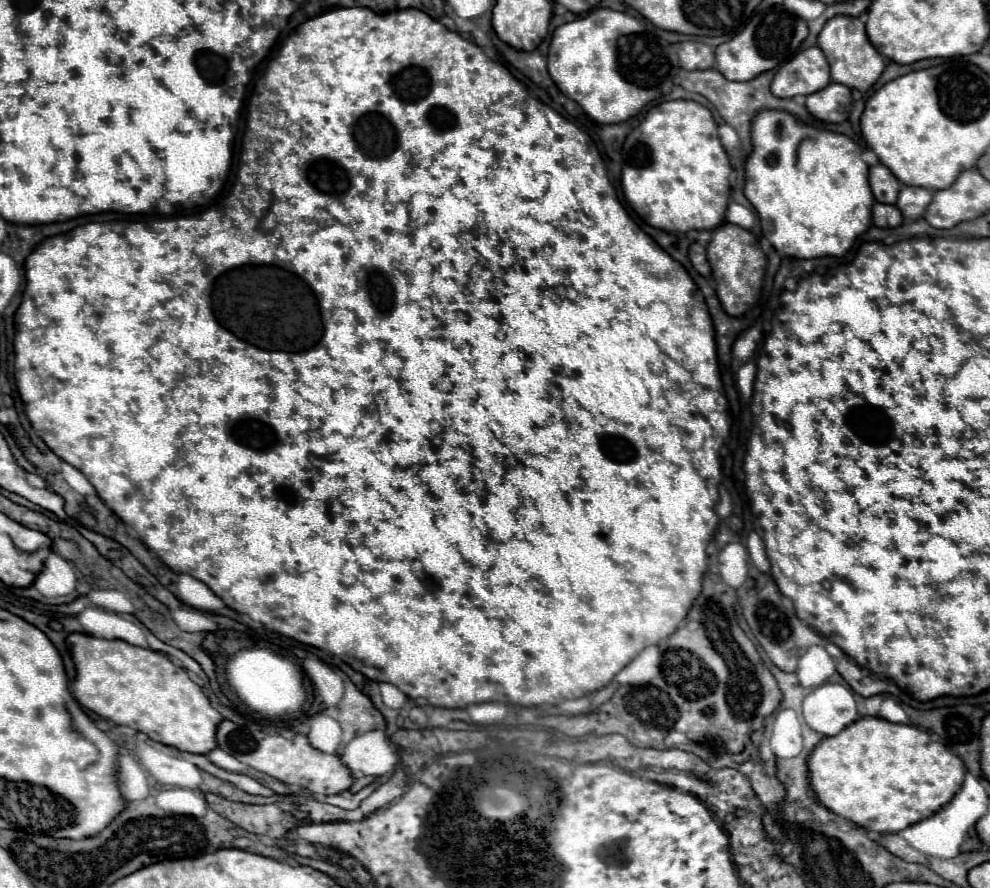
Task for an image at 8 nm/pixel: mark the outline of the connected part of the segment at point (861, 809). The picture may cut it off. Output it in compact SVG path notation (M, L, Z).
M861 717L839 735L821 739L809 755L807 767L811 773L811 789L827 809L855 821L859 827L875 829L877 833L899 833L905 827L931 817L931 813L939 811L955 797L967 773L963 761L943 743L933 741L927 731L921 731L915 725L889 723L879 717Z

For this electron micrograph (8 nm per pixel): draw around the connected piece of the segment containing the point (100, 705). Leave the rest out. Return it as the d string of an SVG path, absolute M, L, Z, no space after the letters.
M71 633L67 645L77 661L73 695L85 709L117 725L129 725L153 741L177 747L179 751L207 755L217 747L215 733L223 721L221 713L213 709L187 671L173 665L167 655L129 645L127 641L107 641L83 633Z

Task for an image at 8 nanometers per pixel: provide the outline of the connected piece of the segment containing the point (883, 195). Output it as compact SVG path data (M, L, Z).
M883 163L871 167L871 191L879 203L895 203L899 189L899 179Z

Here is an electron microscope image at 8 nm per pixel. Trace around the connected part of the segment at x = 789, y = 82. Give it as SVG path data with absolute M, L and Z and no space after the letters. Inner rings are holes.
M809 47L799 51L791 61L787 61L771 83L771 91L777 97L811 95L831 81L829 63L819 47Z

